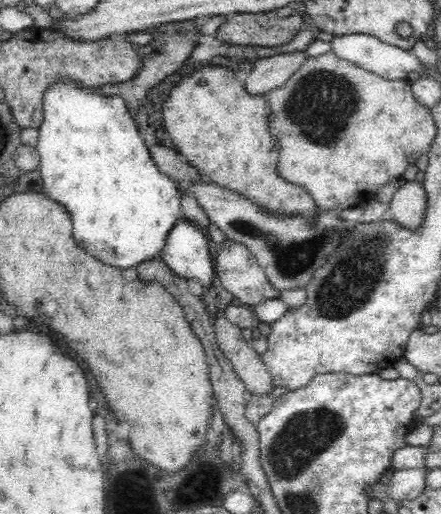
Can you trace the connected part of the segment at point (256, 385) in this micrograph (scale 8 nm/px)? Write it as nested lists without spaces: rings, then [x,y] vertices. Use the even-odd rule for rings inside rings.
[[[219,311],[213,320],[217,344],[231,362],[235,374],[245,384],[248,396],[263,395],[265,397],[275,388],[261,361],[260,355],[253,349],[251,342],[246,342],[241,336],[241,328],[227,320],[224,311]]]

